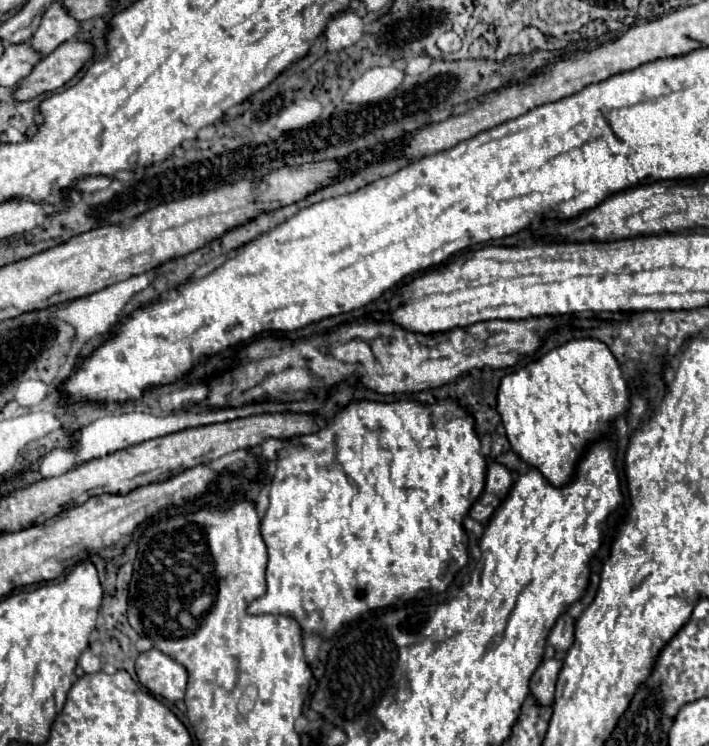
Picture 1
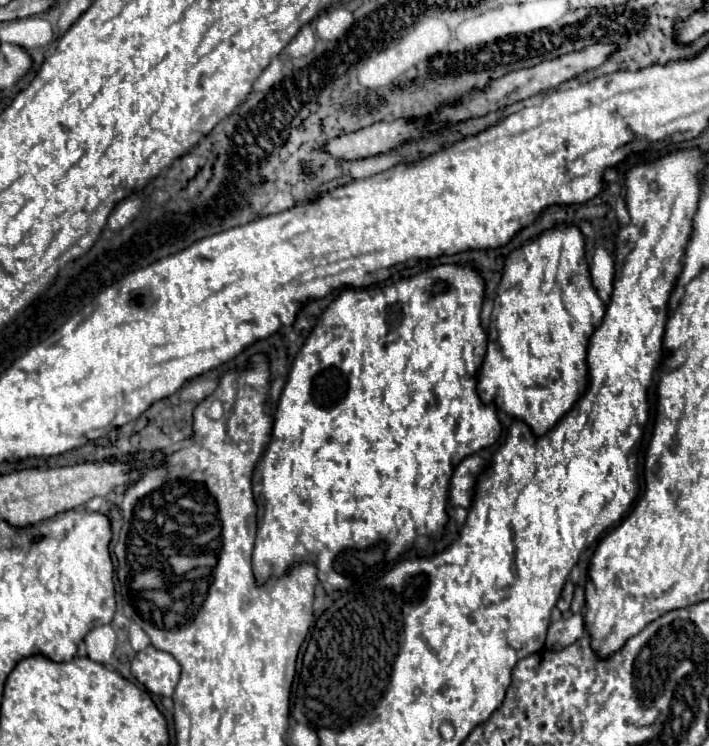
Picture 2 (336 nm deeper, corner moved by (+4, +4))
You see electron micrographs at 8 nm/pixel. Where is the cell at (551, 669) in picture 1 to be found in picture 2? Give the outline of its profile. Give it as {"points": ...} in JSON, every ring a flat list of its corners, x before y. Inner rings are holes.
{"points":[[565,614,559,622,549,626,545,648,561,650,563,646,573,644,579,636,585,634,585,620,583,614]]}

